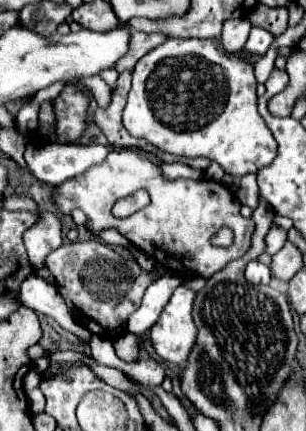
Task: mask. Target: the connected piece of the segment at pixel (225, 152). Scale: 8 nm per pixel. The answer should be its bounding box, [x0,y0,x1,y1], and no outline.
[124,38,276,178]

